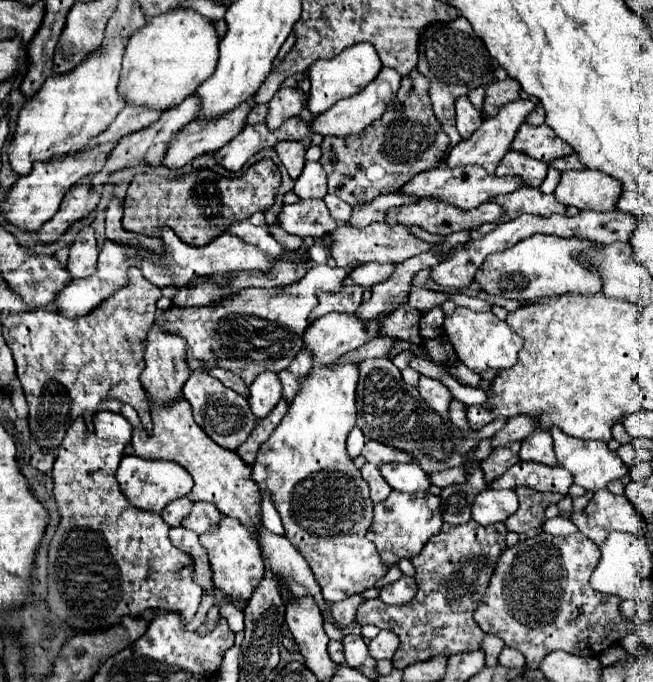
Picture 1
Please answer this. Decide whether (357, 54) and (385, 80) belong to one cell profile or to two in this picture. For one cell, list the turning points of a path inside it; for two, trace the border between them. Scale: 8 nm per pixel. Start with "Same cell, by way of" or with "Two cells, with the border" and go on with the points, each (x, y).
Two cells, with the border (314, 117), (324, 113), (324, 111), (333, 107), (338, 101), (357, 95), (376, 78), (376, 75), (380, 73), (383, 66)

